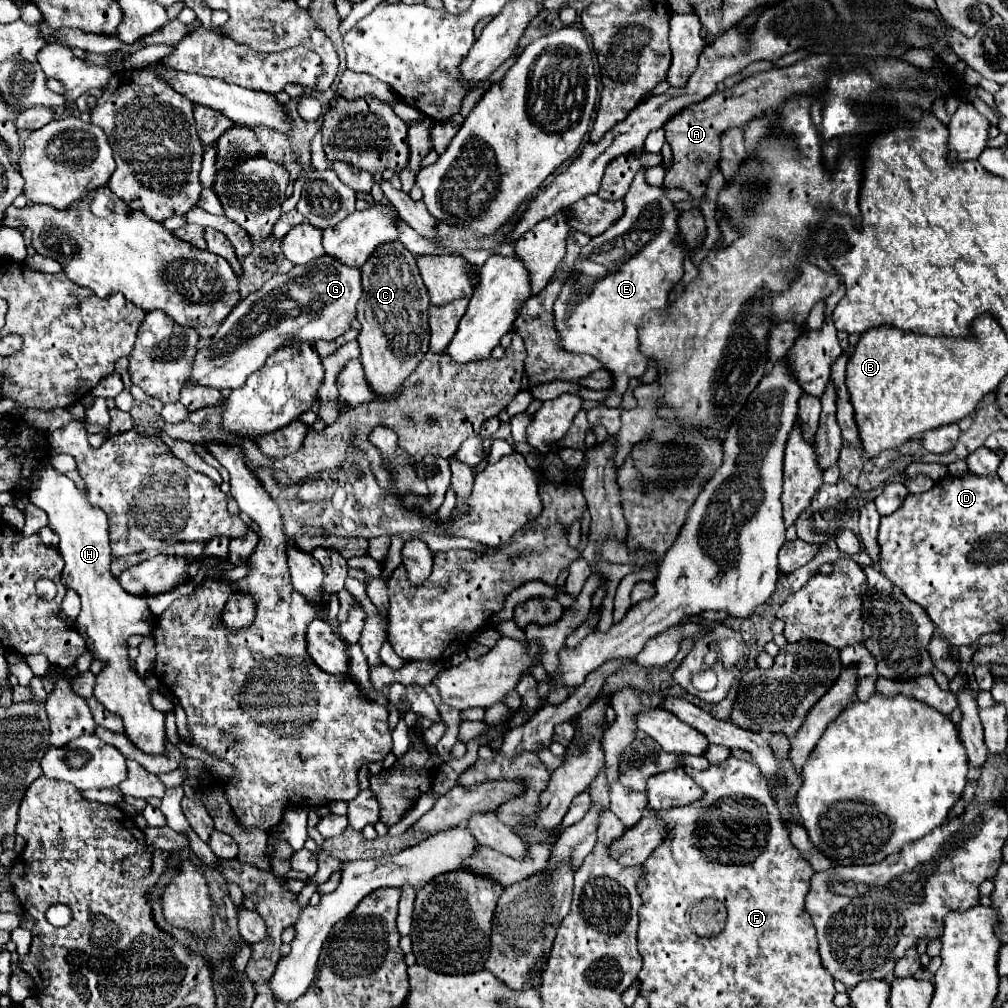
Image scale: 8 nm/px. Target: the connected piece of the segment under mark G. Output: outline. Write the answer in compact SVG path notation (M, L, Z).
M322 255L310 265L294 267L290 279L300 283L304 301L284 301L284 275L274 275L258 291L242 299L224 319L208 347L196 353L190 375L192 383L216 389L238 389L246 383L248 375L264 365L272 351L288 343L332 341L350 329L350 323L356 319L356 305L362 297L358 267L348 267L332 255Z

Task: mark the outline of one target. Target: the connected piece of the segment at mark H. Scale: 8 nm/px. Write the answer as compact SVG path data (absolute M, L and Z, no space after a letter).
M44 457L38 461L36 469L32 471L32 491L28 491L30 495L30 501L44 509L48 513L48 527L60 537L60 545L58 545L58 551L64 559L64 569L62 569L62 583L64 587L70 587L74 589L80 599L82 599L82 611L76 619L76 631L86 639L86 649L92 654L92 657L96 660L100 660L100 663L104 663L102 671L100 671L96 677L93 695L94 697L114 715L118 715L124 723L124 735L142 751L142 753L148 753L148 755L166 755L166 727L164 727L164 721L166 721L166 711L158 711L152 707L152 693L154 691L160 691L160 681L156 679L156 675L152 671L146 673L146 677L142 679L138 675L136 669L132 669L130 665L130 657L128 657L128 637L130 635L138 635L138 633L144 633L144 631L152 631L154 627L154 615L152 611L148 609L148 603L144 597L136 597L136 595L130 595L126 593L120 583L116 581L116 577L110 573L110 563L112 563L112 553L110 553L110 537L108 537L108 519L106 519L106 513L92 505L88 501L88 493L78 489L76 483L72 479L68 479L64 473L58 473L50 459Z

